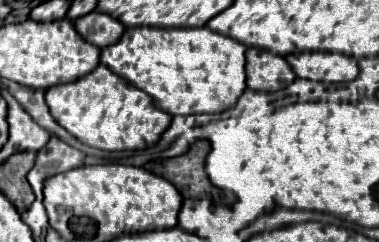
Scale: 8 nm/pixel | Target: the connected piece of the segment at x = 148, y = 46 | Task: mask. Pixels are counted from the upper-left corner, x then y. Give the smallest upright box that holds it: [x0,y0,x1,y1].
[101,26,246,116]

